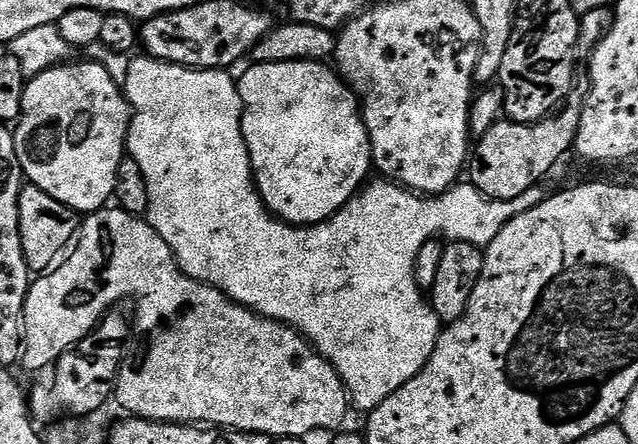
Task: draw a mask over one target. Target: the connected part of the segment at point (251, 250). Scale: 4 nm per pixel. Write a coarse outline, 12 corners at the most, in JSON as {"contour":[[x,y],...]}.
{"contour":[[134,57],[126,151],[186,276],[370,414],[429,362],[425,242],[546,200],[368,183],[296,226],[230,71]]}

